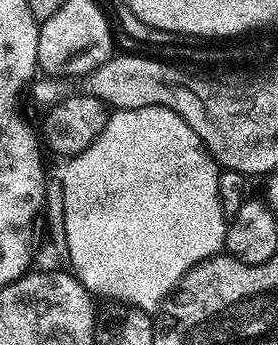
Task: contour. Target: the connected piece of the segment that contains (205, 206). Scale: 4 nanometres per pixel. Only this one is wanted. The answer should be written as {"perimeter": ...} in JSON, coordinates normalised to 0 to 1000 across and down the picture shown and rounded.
{"perimeter":[[[586,307],[424,313],[396,322],[385,365],[371,365],[371,388],[356,388],[356,400],[342,400],[342,412],[327,412],[327,423],[313,423],[313,435],[299,435],[277,452],[245,455],[230,475],[234,490],[212,499],[212,513],[227,539],[230,641],[237,643],[241,725],[248,728],[245,762],[255,768],[263,797],[291,814],[295,829],[324,852],[345,852],[353,861],[360,861],[356,855],[399,858],[453,884],[547,907],[554,899],[576,896],[594,861],[637,832],[651,809],[701,768],[784,739],[806,722],[817,632],[802,620],[788,586],[788,516],[795,513],[788,478],[737,438],[737,420],[709,397],[701,377],[687,377],[687,365],[673,365],[673,354],[658,354],[658,342],[644,342],[644,330],[629,330]]]}

